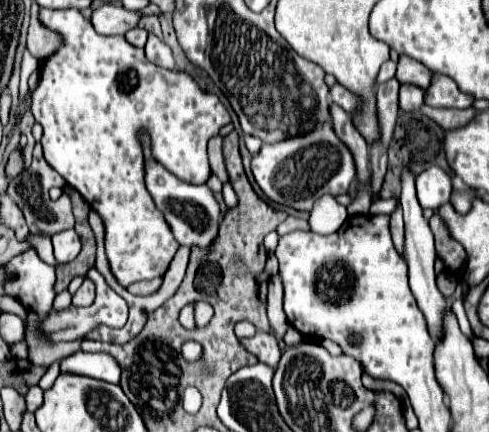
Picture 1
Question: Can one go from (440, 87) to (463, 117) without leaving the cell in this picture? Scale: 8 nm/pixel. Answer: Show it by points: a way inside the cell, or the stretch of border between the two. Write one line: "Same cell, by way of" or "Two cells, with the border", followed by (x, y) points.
Two cells, with the border (424, 104), (436, 108), (453, 108), (462, 110), (472, 107)

